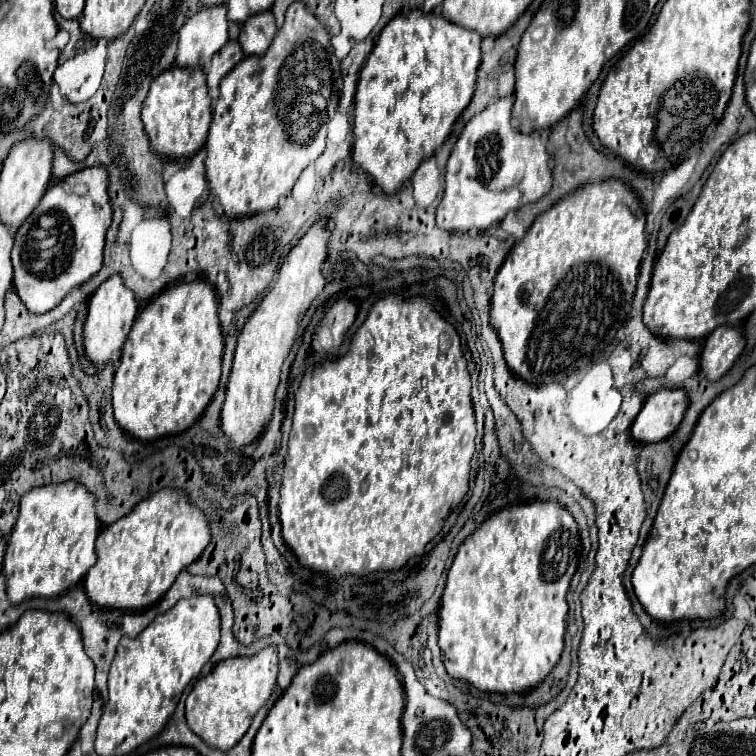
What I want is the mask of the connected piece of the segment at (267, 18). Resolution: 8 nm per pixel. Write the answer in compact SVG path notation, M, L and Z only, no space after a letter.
M270 10L248 18L240 30L240 46L244 54L264 54L276 34L276 22Z

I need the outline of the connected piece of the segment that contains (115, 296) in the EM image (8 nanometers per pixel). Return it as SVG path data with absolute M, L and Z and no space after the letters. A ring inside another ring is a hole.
M110 276L100 288L92 294L88 304L88 316L84 322L84 352L86 358L96 364L98 368L104 368L110 360L120 356L120 350L124 346L124 340L134 324L134 318L138 314L138 302L134 294L124 286L120 276Z

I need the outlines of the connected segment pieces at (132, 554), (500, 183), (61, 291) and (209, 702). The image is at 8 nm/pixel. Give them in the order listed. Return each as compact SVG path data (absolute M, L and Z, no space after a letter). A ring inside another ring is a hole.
M160 490L152 498L140 502L132 514L116 520L116 524L104 528L96 540L98 562L90 568L86 576L86 594L92 604L100 608L114 610L142 610L154 606L176 580L178 572L190 566L210 542L210 526L206 516L188 502L188 498L178 490Z
M506 96L506 98L492 102L482 114L474 116L466 124L458 142L454 144L454 150L446 162L444 196L436 210L436 222L442 230L448 230L448 232L454 232L454 230L468 232L470 228L486 230L488 226L502 222L508 212L514 212L520 206L540 200L550 190L552 170L550 170L550 156L546 152L550 130L532 132L532 134L522 134L514 130L510 126L512 104L514 104L514 96Z
M100 166L78 170L46 190L32 216L18 228L12 250L14 288L30 312L52 310L72 288L100 272L110 216L108 174Z
M266 646L250 658L228 658L200 678L186 698L186 722L210 748L230 750L250 728L256 712L268 702L278 674L276 648Z

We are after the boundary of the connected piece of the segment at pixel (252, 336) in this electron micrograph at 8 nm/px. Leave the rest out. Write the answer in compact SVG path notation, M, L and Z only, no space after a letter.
M326 218L318 220L306 232L306 236L290 250L278 272L276 284L262 298L262 302L252 312L238 336L238 346L234 352L234 364L230 374L230 390L226 392L226 400L220 414L220 428L228 438L230 448L242 448L252 444L272 420L282 364L296 342L298 326L306 310L324 288L322 264L328 254L328 238L330 232L326 226Z

